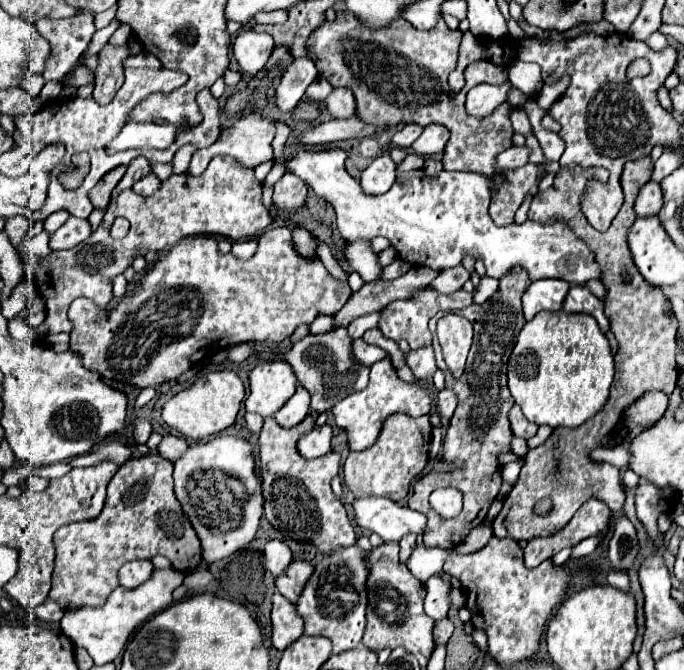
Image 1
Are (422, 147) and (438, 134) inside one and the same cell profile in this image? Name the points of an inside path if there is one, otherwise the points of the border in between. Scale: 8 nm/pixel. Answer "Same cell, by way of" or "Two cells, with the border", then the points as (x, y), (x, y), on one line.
Same cell, by way of (431, 141)

